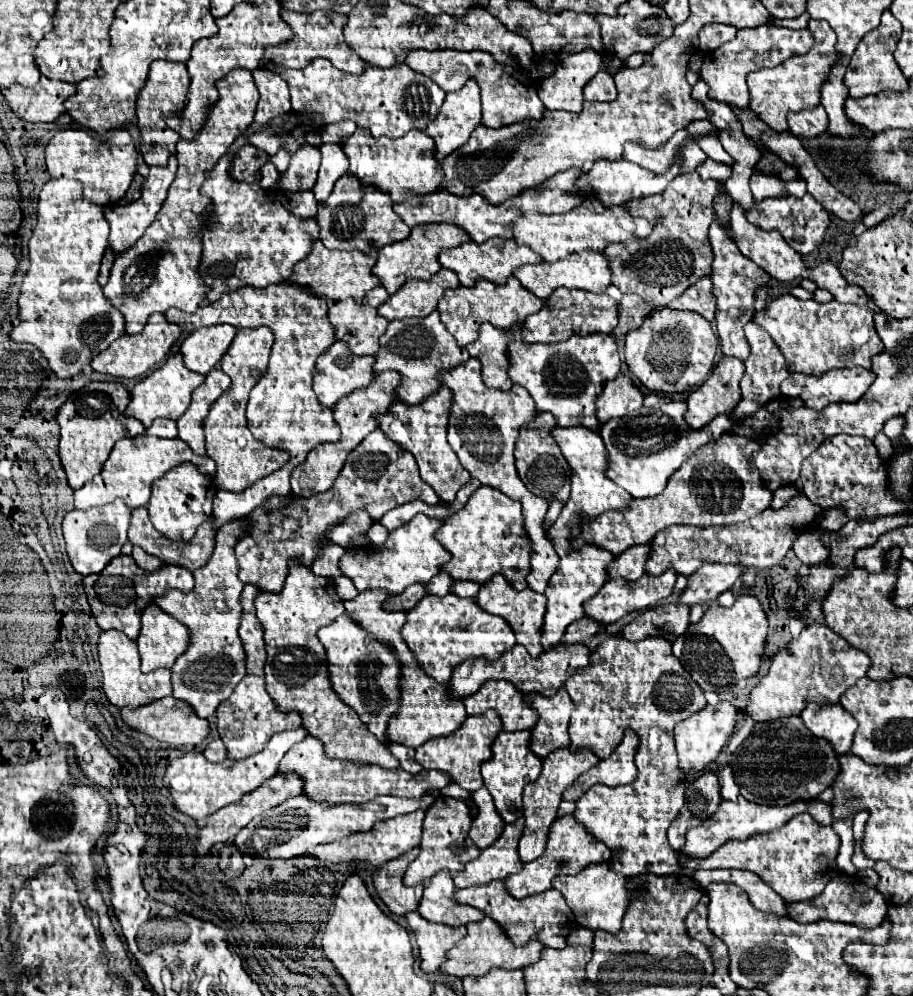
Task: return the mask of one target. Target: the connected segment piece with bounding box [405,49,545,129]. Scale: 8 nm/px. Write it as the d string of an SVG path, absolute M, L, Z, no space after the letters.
M413 49L409 51L409 57L405 63L417 71L433 79L439 87L445 87L447 91L453 91L457 87L463 87L465 81L475 79L481 89L481 103L483 103L483 125L491 129L499 129L505 125L513 125L517 121L525 119L541 119L545 107L541 99L537 97L537 87L533 81L529 81L523 73L519 73L513 67L499 65L493 61L489 53L481 51L453 51L453 49L439 49L439 51L425 51L425 49Z

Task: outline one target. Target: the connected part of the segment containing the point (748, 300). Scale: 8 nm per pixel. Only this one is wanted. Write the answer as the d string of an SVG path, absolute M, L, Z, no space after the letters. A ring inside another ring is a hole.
M721 193L715 197L715 211L717 211L717 219L713 221L711 229L709 229L709 241L715 253L715 261L713 261L713 273L711 273L711 281L713 281L713 293L717 297L717 313L715 313L715 321L717 321L717 335L721 341L721 351L725 357L737 357L739 361L745 361L749 357L749 343L745 339L745 331L743 327L747 325L747 321L753 317L755 309L753 309L753 301L755 301L755 289L761 285L769 283L769 275L759 267L753 265L753 261L749 261L735 245L735 241L729 239L729 235L725 233L725 229L729 227L729 209L731 209L731 197L727 193Z

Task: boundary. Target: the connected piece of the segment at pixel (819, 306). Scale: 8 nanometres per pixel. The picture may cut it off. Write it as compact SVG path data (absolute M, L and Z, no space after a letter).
M785 293L781 297L777 297L775 301L771 301L765 311L755 313L753 321L761 329L765 329L765 333L769 333L773 337L775 345L781 349L781 353L787 361L789 373L821 375L821 373L827 373L827 371L839 369L839 367L865 367L865 369L869 369L871 357L883 351L883 343L881 343L881 339L879 339L879 335L873 327L871 305L875 305L875 303L869 301L869 305L865 309L867 313L865 313L865 317L861 317L861 307L857 307L857 305L843 305L843 303L837 303L837 301L823 305L823 303L817 303L813 299L801 301L801 299L795 299L793 295Z

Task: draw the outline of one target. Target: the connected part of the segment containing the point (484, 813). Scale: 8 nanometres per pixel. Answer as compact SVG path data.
M485 787L477 789L475 793L471 793L471 799L475 801L479 813L477 817L473 819L473 825L471 825L471 833L469 837L473 841L477 841L479 847L489 847L493 845L493 841L499 837L501 829L505 827L503 819L499 817L499 813L495 811L495 805L493 805L493 799L489 795L489 791Z

